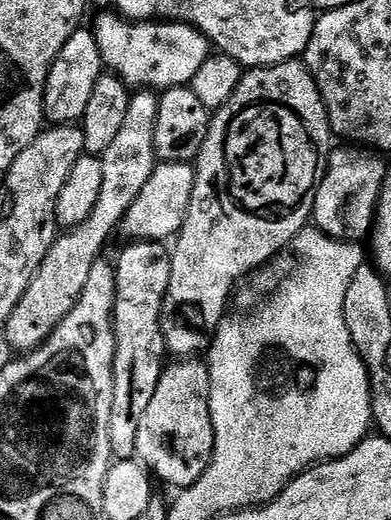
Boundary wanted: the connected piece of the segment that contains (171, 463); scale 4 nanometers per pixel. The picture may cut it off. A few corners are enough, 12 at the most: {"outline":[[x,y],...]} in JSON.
{"outline":[[170,362],[135,436],[169,487],[211,465],[208,366]]}

